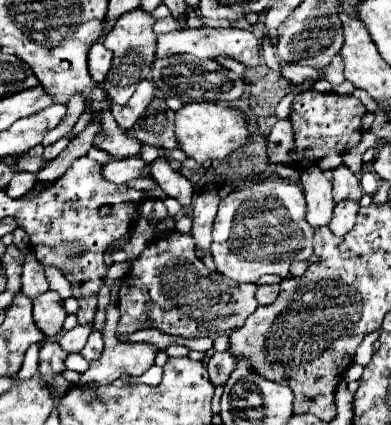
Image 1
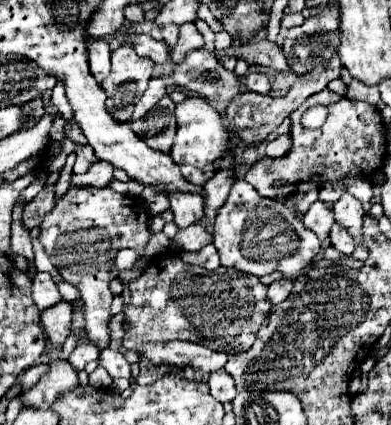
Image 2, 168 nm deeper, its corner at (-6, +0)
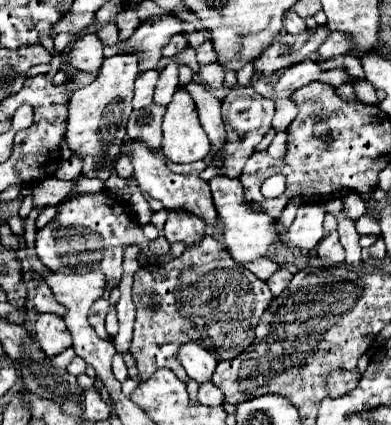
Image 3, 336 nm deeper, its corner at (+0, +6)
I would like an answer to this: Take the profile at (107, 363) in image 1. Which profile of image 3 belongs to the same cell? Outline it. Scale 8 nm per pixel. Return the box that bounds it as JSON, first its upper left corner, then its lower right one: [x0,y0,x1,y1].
[178,343,218,383]

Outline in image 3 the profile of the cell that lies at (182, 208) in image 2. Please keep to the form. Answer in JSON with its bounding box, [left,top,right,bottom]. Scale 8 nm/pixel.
[164,211,206,247]

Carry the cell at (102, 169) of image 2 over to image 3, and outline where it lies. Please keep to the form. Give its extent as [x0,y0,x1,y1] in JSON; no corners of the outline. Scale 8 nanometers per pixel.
[32,177,76,209]

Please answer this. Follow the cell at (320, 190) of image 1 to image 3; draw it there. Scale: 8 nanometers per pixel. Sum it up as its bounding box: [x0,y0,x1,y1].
[280,203,324,249]

